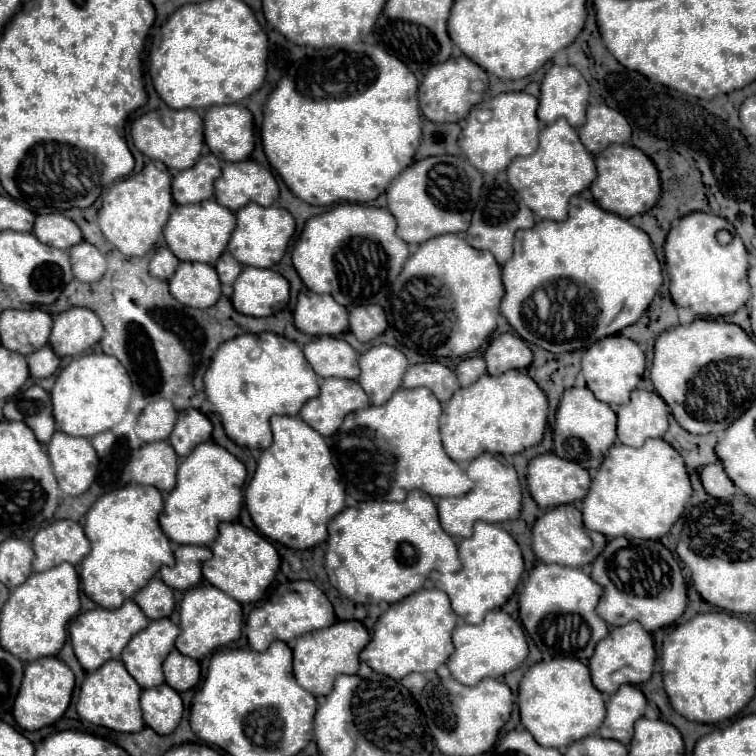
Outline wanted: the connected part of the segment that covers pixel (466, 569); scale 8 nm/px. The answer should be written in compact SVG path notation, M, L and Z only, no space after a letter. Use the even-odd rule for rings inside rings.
M475 523L473 535L459 543L461 571L453 575L453 581L433 581L437 589L445 591L451 599L453 611L465 623L481 623L485 613L501 607L515 591L523 573L523 555L515 539L500 524Z

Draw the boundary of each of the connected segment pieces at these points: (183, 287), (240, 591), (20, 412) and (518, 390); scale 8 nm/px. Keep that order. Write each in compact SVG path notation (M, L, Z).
M197 261L179 263L179 269L169 281L169 289L179 303L197 309L215 305L221 295L221 283L215 267Z
M227 523L219 525L219 537L211 545L211 551L213 557L203 563L203 577L211 585L223 589L229 597L233 597L239 603L255 603L261 597L265 597L279 569L279 555L271 541L263 539L255 531L243 527L241 523Z
M33 385L11 397L3 407L3 415L11 421L25 421L33 429L37 441L43 445L47 445L55 433L51 395L39 385Z
M511 369L499 377L483 375L469 387L461 387L443 407L441 437L447 455L457 461L471 461L481 453L515 455L543 439L549 403L539 385L525 373Z

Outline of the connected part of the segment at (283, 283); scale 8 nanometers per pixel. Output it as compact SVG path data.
M243 267L233 289L233 307L243 315L269 317L289 303L289 281L273 269Z

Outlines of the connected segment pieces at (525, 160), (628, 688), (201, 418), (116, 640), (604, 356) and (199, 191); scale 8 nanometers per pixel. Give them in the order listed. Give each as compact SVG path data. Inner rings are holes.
M559 119L553 125L545 125L541 135L539 135L539 149L529 155L529 157L515 157L509 167L507 167L507 177L509 185L521 195L525 205L541 219L553 219L553 221L563 221L567 217L567 207L569 207L569 197L581 193L591 185L591 181L597 177L593 155L583 147L583 143L577 137L577 131L567 125L567 121Z
M621 685L619 693L611 695L611 699L607 701L607 717L601 725L601 735L607 739L615 739L623 745L629 745L633 725L639 717L645 715L645 707L647 707L647 699L641 689L637 689L635 685ZM613 731L621 731L629 735L615 737Z
M185 409L179 413L175 429L171 433L171 445L177 455L185 457L199 443L211 441L213 423L199 409Z
M127 599L119 609L103 609L103 607L95 607L91 611L79 613L71 623L69 623L69 637L71 637L71 645L73 651L81 663L81 667L85 671L95 671L99 669L99 665L103 665L105 661L111 659L119 659L123 647L127 645L127 641L143 631L149 625L149 619L145 617L145 613L139 609L139 605L135 605L133 599Z
M611 335L587 349L583 355L581 371L585 375L587 387L593 391L593 395L607 403L607 405L623 405L629 401L631 391L637 387L643 371L645 371L645 353L639 349L639 345L623 335Z
M207 153L203 155L191 169L179 171L173 177L173 199L179 205L199 203L205 199L213 199L213 183L221 173L221 161Z

